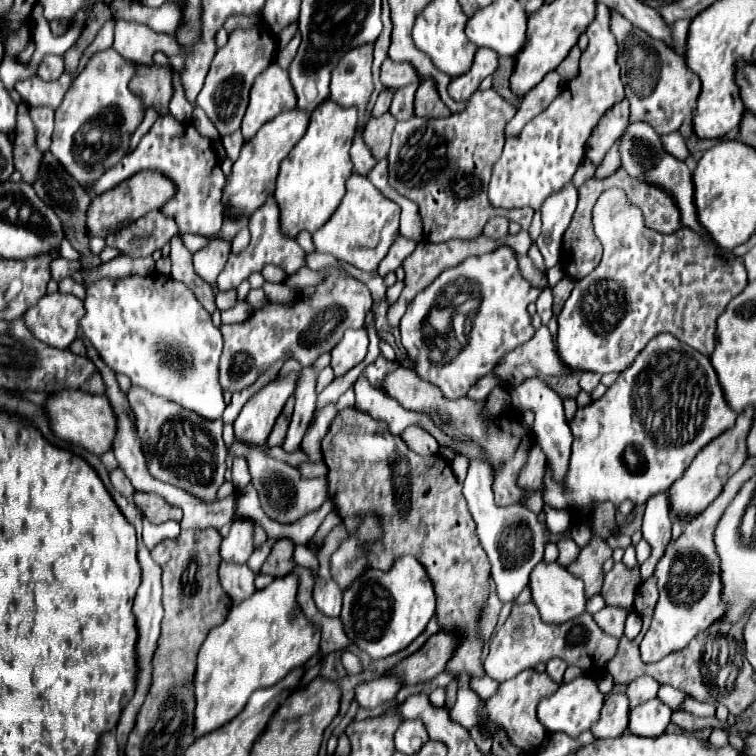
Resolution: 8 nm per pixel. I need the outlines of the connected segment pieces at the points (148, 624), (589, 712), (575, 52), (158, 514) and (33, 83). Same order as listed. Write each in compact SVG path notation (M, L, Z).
M139 545L137 551L137 559L141 569L143 569L143 581L141 581L141 587L137 591L137 597L135 597L135 605L133 605L133 613L137 617L137 631L139 631L139 639L137 639L137 687L135 687L135 695L133 699L123 707L121 711L121 719L115 727L115 737L117 737L117 743L119 743L119 751L125 749L127 745L127 737L129 733L133 731L135 727L135 719L137 719L137 711L139 707L143 705L145 701L145 695L149 693L149 687L151 687L151 673L153 673L153 655L155 655L155 649L157 649L157 641L159 641L159 631L161 631L161 619L163 619L163 607L161 607L161 569L153 563L151 559L150 550L145 545Z
M575 677L571 683L561 683L559 691L549 699L543 699L537 709L537 717L545 723L547 731L563 731L571 737L579 737L583 731L591 729L591 725L599 719L599 711L603 707L605 695L599 691L597 681L593 677Z
M575 45L569 51L567 59L557 67L557 73L561 75L563 81L569 81L569 79L573 79L579 73L579 57L581 57L581 49L579 49L579 45Z
M135 493L135 503L137 507L143 511L143 515L151 521L151 523L163 523L167 519L175 519L181 521L181 509L171 507L169 503L165 503L165 499L161 499L159 495L153 493Z
M63 73L55 81L43 81L35 75L27 81L19 81L15 85L15 89L19 91L19 95L23 97L23 101L27 105L49 105L49 107L55 109L61 103L65 91L69 89L69 85L75 77L77 77L77 73L73 73L73 75Z

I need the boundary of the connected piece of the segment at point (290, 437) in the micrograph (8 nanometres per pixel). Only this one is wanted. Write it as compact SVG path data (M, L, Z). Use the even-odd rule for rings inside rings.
M311 369L301 371L301 381L299 381L299 387L295 389L295 411L293 411L293 417L289 423L287 437L281 445L285 453L295 453L299 449L301 439L307 431L307 423L313 417L315 403L317 403L315 379L317 379L317 375Z

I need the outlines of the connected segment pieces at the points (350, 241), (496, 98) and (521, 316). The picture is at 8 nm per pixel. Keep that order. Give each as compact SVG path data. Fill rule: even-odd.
M353 173L347 181L347 193L333 219L313 233L313 245L319 253L329 253L339 261L355 265L363 271L377 269L379 261L387 255L397 231L399 231L399 205L387 199L365 175Z
M493 89L489 91L477 91L463 113L449 115L445 119L429 119L429 117L417 117L407 119L405 123L397 123L393 131L391 151L387 155L389 159L389 185L403 197L415 201L419 205L419 213L423 219L423 233L429 243L443 243L449 239L477 239L481 235L483 225L497 215L507 217L509 221L519 223L523 229L529 229L533 219L533 209L513 209L513 211L501 211L499 207L493 207L487 197L487 185L491 179L493 163L501 157L501 147L505 145L505 123L515 115L515 105L507 103L501 95L497 95Z
M497 247L489 255L471 257L443 271L427 289L423 289L407 307L407 313L401 319L401 343L407 351L407 357L413 361L417 375L421 379L431 381L433 385L441 387L443 395L449 399L465 397L467 391L477 383L477 379L485 377L495 363L515 347L527 343L535 329L531 327L531 317L527 313L527 305L539 297L541 291L533 287L529 281L523 279L517 263L517 253L511 247ZM459 277L473 279L473 295L475 295L475 317L473 317L473 337L463 349L451 353L449 341L441 341L441 333L427 327L427 315L437 305L435 301L455 283Z

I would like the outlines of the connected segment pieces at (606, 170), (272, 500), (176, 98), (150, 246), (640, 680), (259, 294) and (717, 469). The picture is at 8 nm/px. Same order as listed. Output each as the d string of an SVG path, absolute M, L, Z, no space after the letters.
M615 143L613 149L605 155L603 165L595 171L595 179L605 179L605 177L613 175L613 171L617 171L619 165L621 165L621 163L619 163L619 151L617 151L617 143Z
M237 441L231 447L231 455L247 457L251 481L253 481L255 489L259 491L261 507L271 519L275 519L279 523L295 523L303 515L307 515L313 509L319 509L327 501L327 479L325 477L301 479L299 471L295 467L291 467L289 463L267 457L261 447L249 447L249 445L245 447L243 443L237 443Z
M173 69L173 99L169 105L171 105L169 111L171 111L171 115L177 117L177 121L191 121L193 105L187 101L185 89L181 85L181 75L175 69Z
M149 211L133 225L107 235L107 245L119 249L127 257L149 257L155 249L161 249L173 235L177 225L161 211Z
M641 675L633 683L629 683L625 693L627 693L629 701L631 701L631 709L637 707L639 703L645 703L645 701L657 697L659 687L661 687L661 683L657 683L655 679L649 679L647 675Z
M251 289L249 291L249 295L247 295L247 303L255 309L259 309L259 307L263 307L265 303L267 303L267 297L265 297L265 293L263 293L263 289Z
M747 407L739 417L733 429L721 433L717 439L713 439L689 465L689 469L685 471L685 475L681 479L677 479L677 483L673 483L673 487L669 489L669 509L671 515L679 521L685 519L685 515L693 517L699 511L703 511L723 489L725 481L743 465L743 461L747 459L747 433L751 429L751 419L753 419L753 407Z

